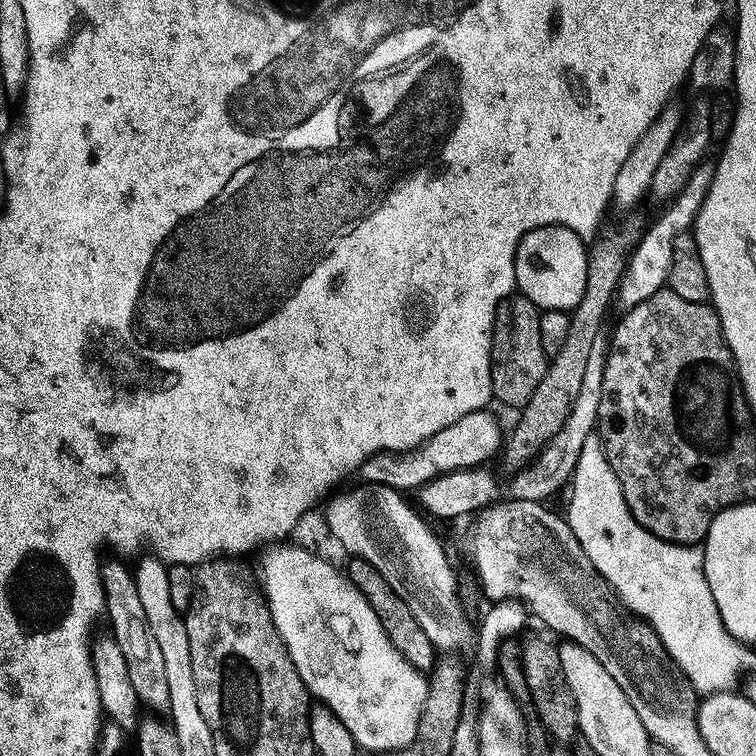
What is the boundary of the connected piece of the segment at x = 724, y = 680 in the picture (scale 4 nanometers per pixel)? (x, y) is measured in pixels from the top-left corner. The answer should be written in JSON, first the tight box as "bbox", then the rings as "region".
{"bbox":[566,434,742,693],"region":[[[593,434],[582,443],[577,468],[570,481],[572,497],[568,500],[566,519],[574,538],[582,546],[586,558],[596,567],[596,572],[605,580],[619,603],[631,615],[647,620],[658,634],[660,645],[668,651],[673,664],[683,672],[697,693],[726,692],[737,687],[742,656],[741,645],[726,629],[714,606],[714,596],[710,594],[710,582],[706,582],[704,569],[704,549],[694,544],[671,544],[654,533],[647,532],[630,514],[622,486],[604,453],[604,444],[599,435]]]}

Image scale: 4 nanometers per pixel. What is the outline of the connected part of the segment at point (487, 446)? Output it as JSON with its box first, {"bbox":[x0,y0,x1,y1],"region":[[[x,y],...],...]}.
{"bbox":[358,410,502,490],"region":[[[481,410],[466,414],[458,418],[458,422],[450,422],[450,426],[438,430],[438,434],[408,452],[379,452],[378,455],[371,456],[358,470],[358,476],[361,476],[359,479],[366,484],[384,484],[387,488],[397,490],[419,490],[445,472],[483,465],[502,448],[500,424],[490,413],[491,411]]]}

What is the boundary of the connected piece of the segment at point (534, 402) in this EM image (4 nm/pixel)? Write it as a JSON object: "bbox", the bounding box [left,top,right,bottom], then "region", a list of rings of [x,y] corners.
{"bbox":[502,228,634,470],"region":[[[606,228],[591,241],[588,248],[586,290],[582,294],[582,302],[578,302],[578,306],[571,309],[570,330],[566,334],[566,342],[562,345],[562,350],[558,350],[558,354],[550,357],[546,374],[542,382],[538,382],[538,390],[534,390],[534,394],[519,413],[520,421],[517,422],[511,439],[505,441],[502,457],[504,456],[512,470],[533,460],[545,443],[562,429],[571,407],[574,406],[578,390],[581,389],[594,338],[602,334],[600,327],[604,324],[604,315],[607,314],[608,307],[613,307],[616,285],[620,283],[624,267],[628,265],[628,257],[634,247],[634,236],[628,232],[619,232],[616,228]]]}

